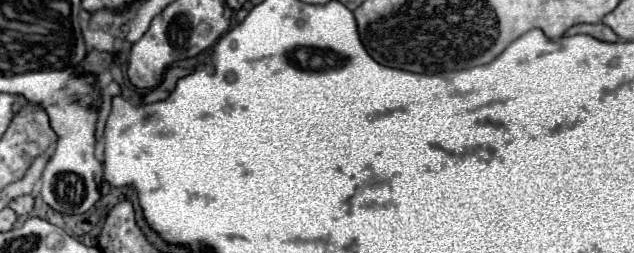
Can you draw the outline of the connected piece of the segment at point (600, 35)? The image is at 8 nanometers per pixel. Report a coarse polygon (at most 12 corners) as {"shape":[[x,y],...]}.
{"shape":[[602,22],[578,24],[566,34],[590,34],[604,42],[616,42],[618,36]]}

